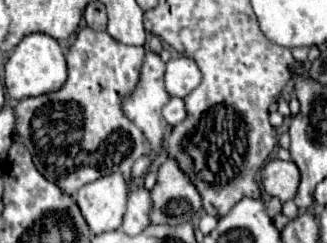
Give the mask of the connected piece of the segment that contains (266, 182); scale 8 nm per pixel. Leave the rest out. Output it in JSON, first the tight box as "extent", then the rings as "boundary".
{"extent":[262,160,300,202],"boundary":[[[270,160],[262,170],[262,186],[270,196],[280,198],[280,202],[288,202],[296,196],[300,184],[300,172],[298,166],[290,160]]]}

